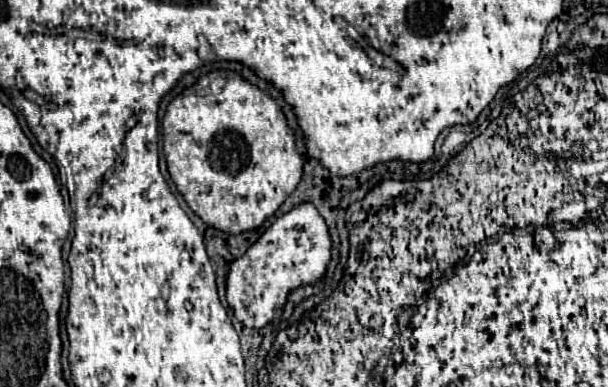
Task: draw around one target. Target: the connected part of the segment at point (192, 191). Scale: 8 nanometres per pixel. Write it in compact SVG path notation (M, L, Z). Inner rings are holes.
M211 70L194 87L178 95L162 119L162 135L168 173L176 189L208 227L224 233L258 229L276 213L302 177L302 157L296 153L294 133L288 129L284 113L270 95L244 81L236 72Z

